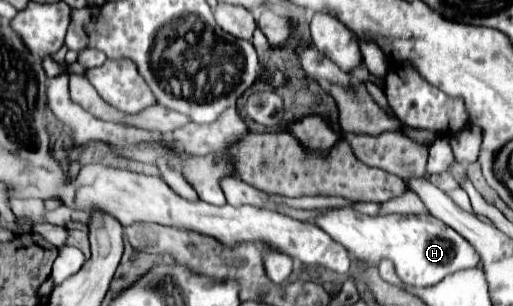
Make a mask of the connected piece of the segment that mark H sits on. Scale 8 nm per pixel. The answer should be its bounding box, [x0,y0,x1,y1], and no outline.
[313,208,479,288]

